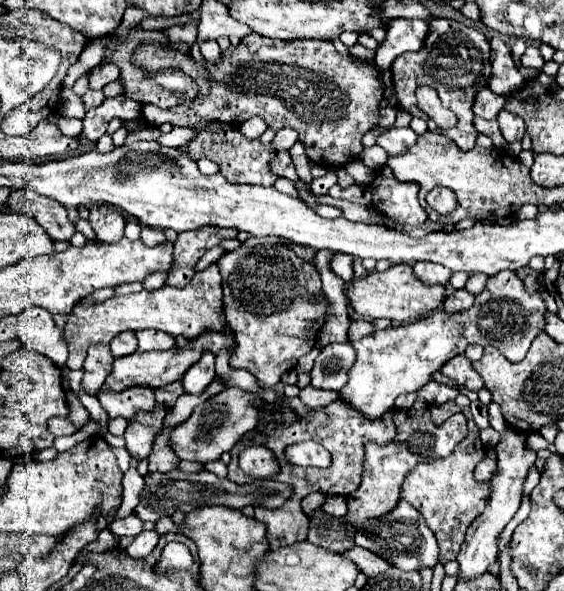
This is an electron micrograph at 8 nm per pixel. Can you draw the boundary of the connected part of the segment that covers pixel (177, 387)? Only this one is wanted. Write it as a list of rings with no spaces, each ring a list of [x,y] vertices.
[[[174,381],[174,383],[170,383],[170,385],[158,387],[154,393],[156,393],[156,401],[158,401],[158,403],[170,403],[170,405],[174,405],[176,399],[178,399],[178,395],[184,393],[184,387],[182,387],[180,381]]]

